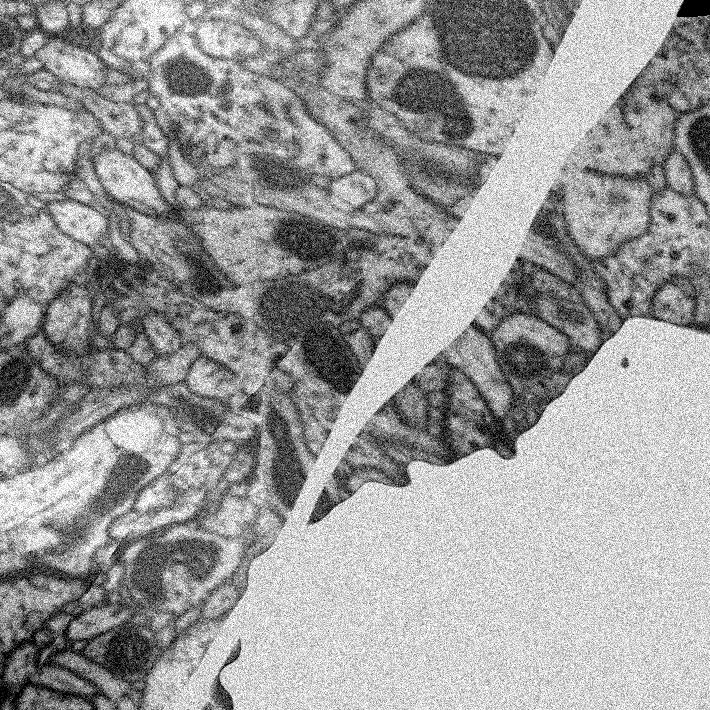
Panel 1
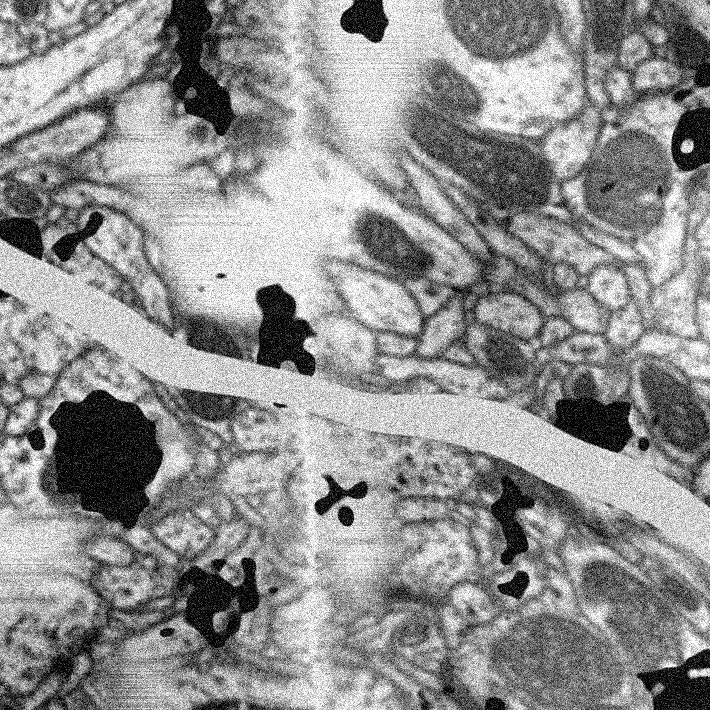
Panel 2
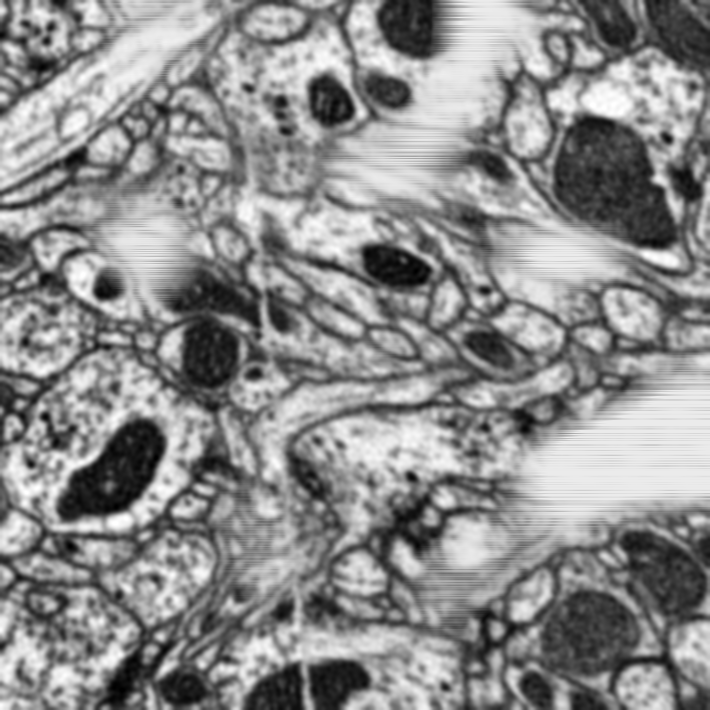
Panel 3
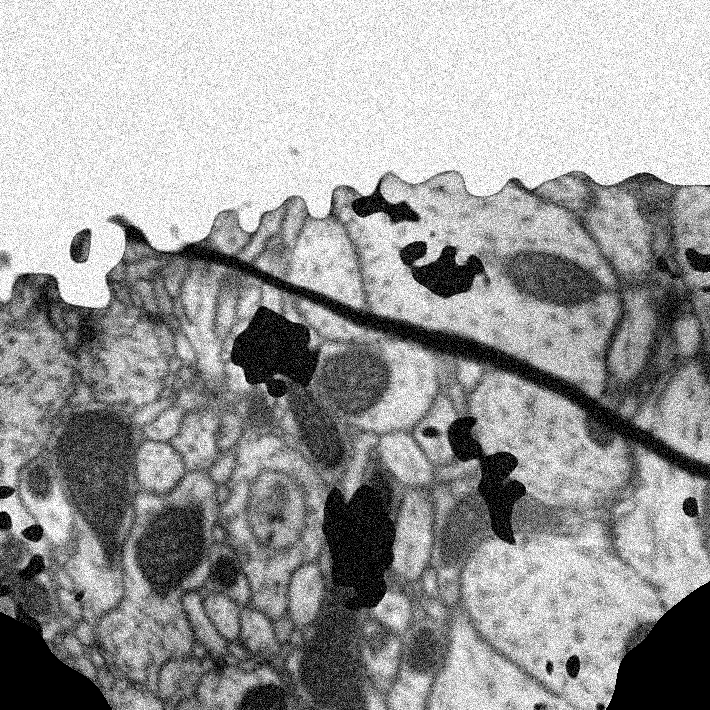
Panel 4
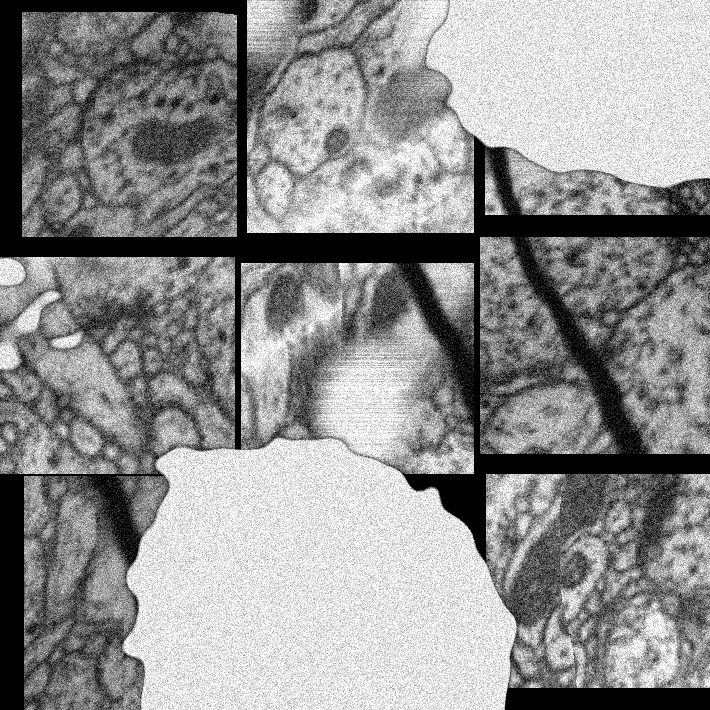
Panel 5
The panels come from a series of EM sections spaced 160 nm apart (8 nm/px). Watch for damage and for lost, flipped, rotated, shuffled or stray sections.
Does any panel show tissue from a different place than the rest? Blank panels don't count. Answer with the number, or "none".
4

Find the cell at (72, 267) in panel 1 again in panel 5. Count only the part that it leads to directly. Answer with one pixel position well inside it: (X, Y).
(642, 652)

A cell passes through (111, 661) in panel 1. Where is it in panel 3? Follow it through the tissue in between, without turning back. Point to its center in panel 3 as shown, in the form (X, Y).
(189, 705)

